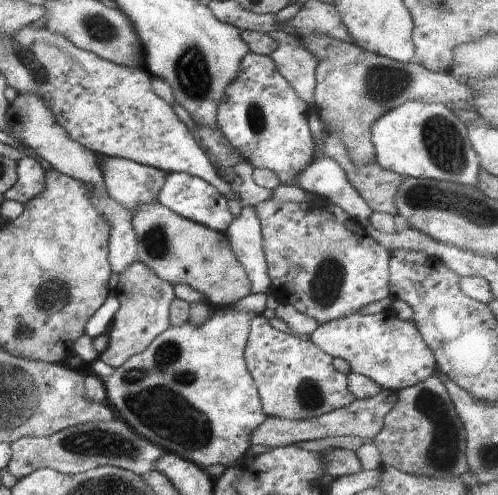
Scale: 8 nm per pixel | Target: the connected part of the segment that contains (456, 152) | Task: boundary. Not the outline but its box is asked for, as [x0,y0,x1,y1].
[370,100,481,188]

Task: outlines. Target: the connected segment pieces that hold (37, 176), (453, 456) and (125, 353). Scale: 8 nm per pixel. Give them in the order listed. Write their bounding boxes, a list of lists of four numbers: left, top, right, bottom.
[[3,157,46,205],[373,375,468,478],[99,260,176,368]]

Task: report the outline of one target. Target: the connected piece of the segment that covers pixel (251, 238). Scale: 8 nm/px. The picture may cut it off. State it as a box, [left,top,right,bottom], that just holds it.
[226,205,271,295]

